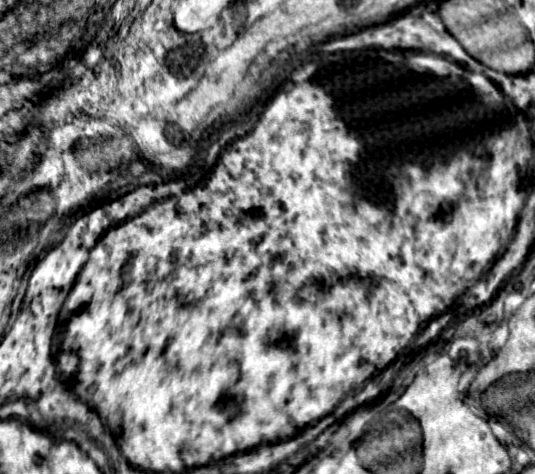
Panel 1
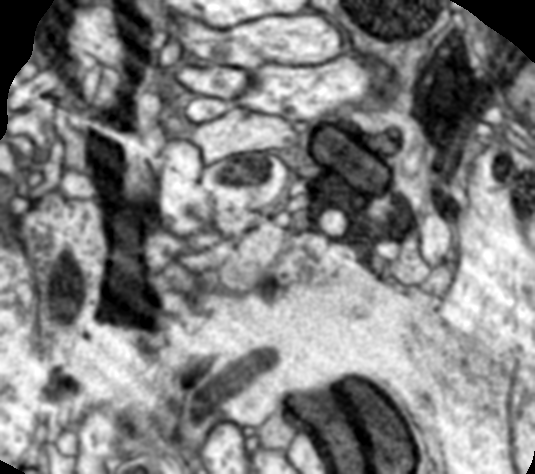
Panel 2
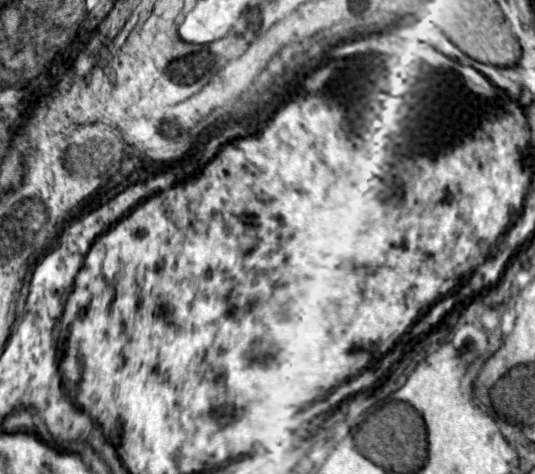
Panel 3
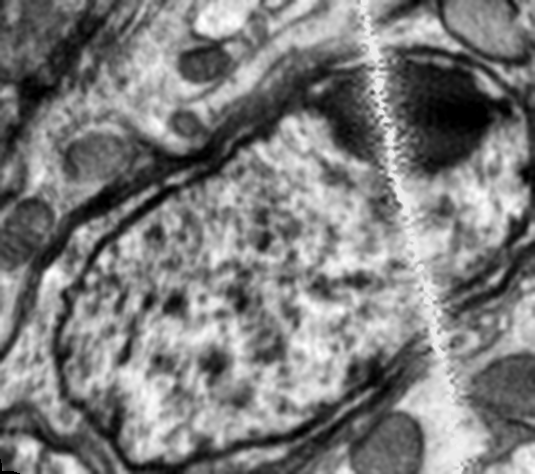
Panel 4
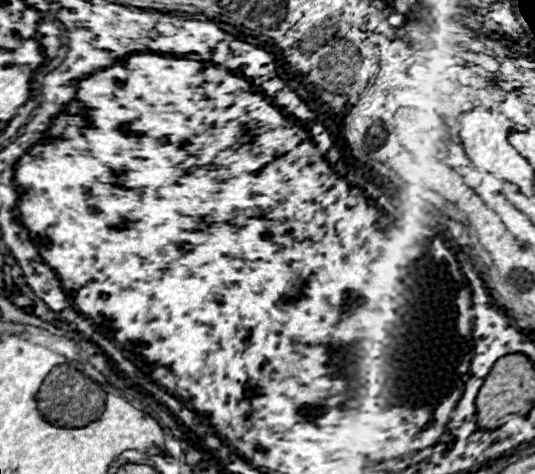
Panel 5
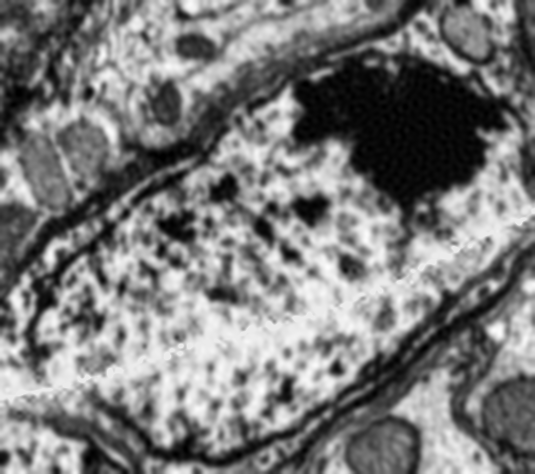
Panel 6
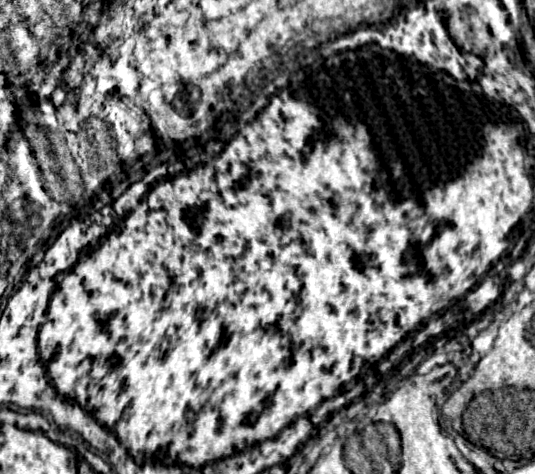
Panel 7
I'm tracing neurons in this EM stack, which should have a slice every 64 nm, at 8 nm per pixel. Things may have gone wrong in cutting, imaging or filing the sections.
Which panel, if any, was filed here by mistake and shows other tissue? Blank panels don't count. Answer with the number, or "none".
2

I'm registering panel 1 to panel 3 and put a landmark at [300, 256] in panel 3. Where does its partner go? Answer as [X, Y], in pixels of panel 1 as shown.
[304, 238]

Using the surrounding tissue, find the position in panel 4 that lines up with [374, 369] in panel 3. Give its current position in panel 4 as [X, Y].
[374, 384]

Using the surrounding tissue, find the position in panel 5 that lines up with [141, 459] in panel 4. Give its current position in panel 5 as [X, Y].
[23, 175]

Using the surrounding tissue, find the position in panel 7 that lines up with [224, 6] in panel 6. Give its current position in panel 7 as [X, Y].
[241, 6]

